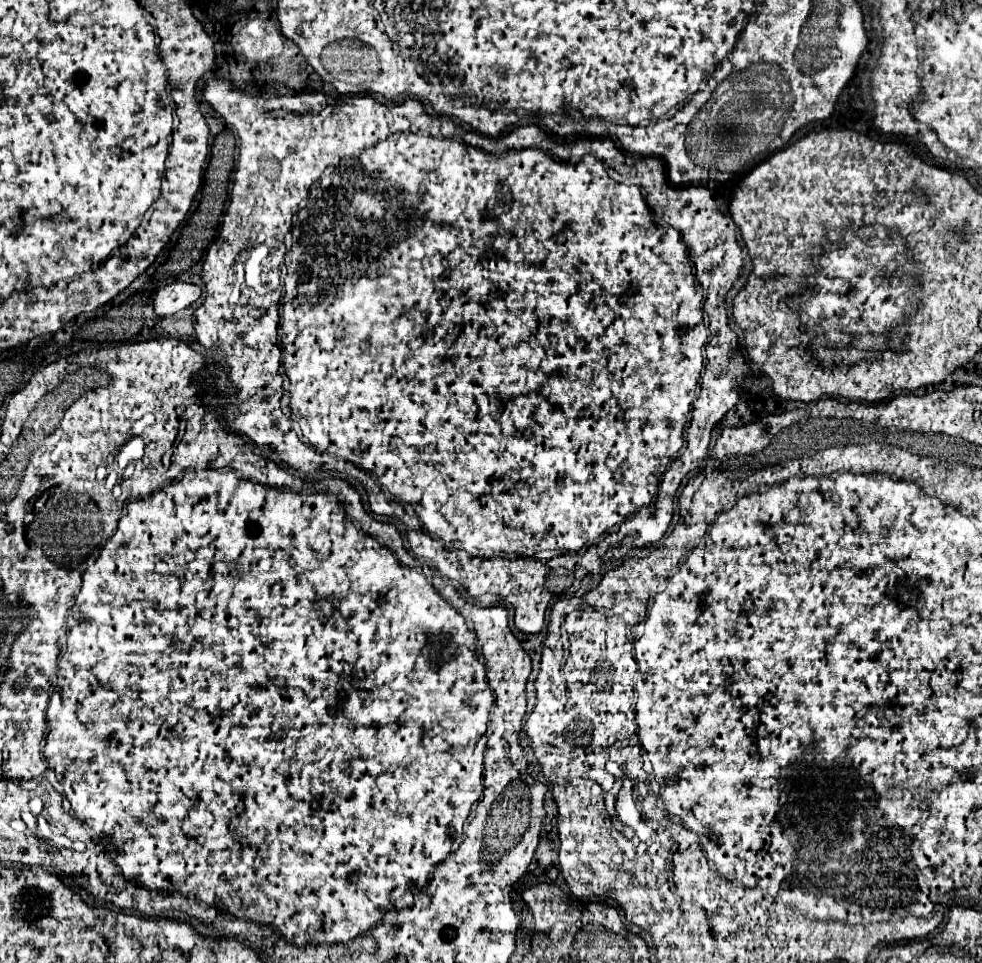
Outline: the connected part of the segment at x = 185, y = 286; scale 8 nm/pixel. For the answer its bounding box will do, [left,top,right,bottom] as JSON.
[154,281,202,317]

